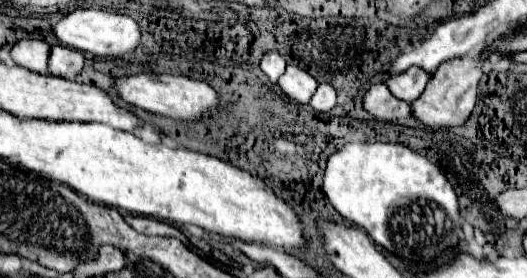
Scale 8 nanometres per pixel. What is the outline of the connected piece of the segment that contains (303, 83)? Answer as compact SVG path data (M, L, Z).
M294 65L286 67L286 73L280 77L278 85L286 93L288 99L292 99L300 105L306 105L318 87L318 83L312 75L308 75L304 69L294 67Z

